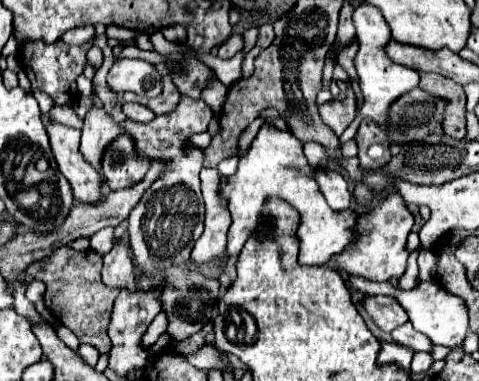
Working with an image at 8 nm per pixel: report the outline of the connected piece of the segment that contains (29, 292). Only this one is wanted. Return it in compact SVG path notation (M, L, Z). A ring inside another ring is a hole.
M31 282L31 284L27 286L27 290L25 290L25 298L29 298L31 302L37 302L41 300L41 296L43 296L45 288L46 287L43 282Z

